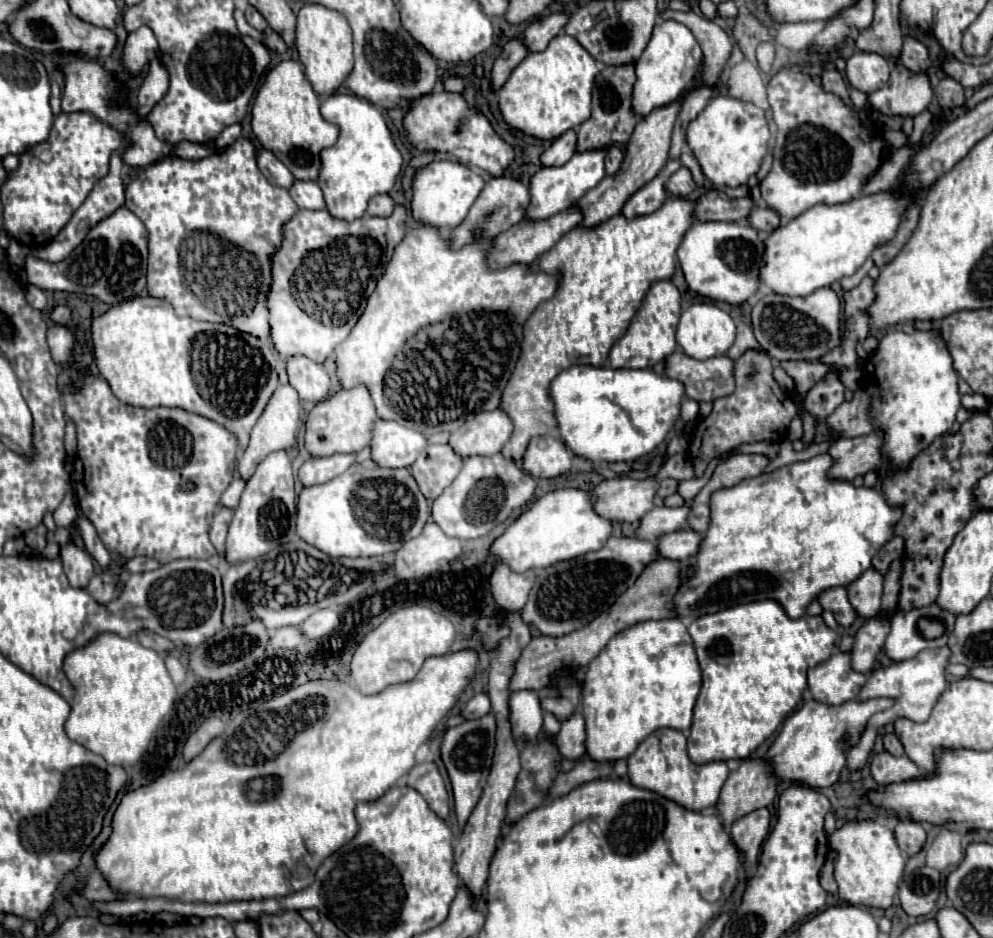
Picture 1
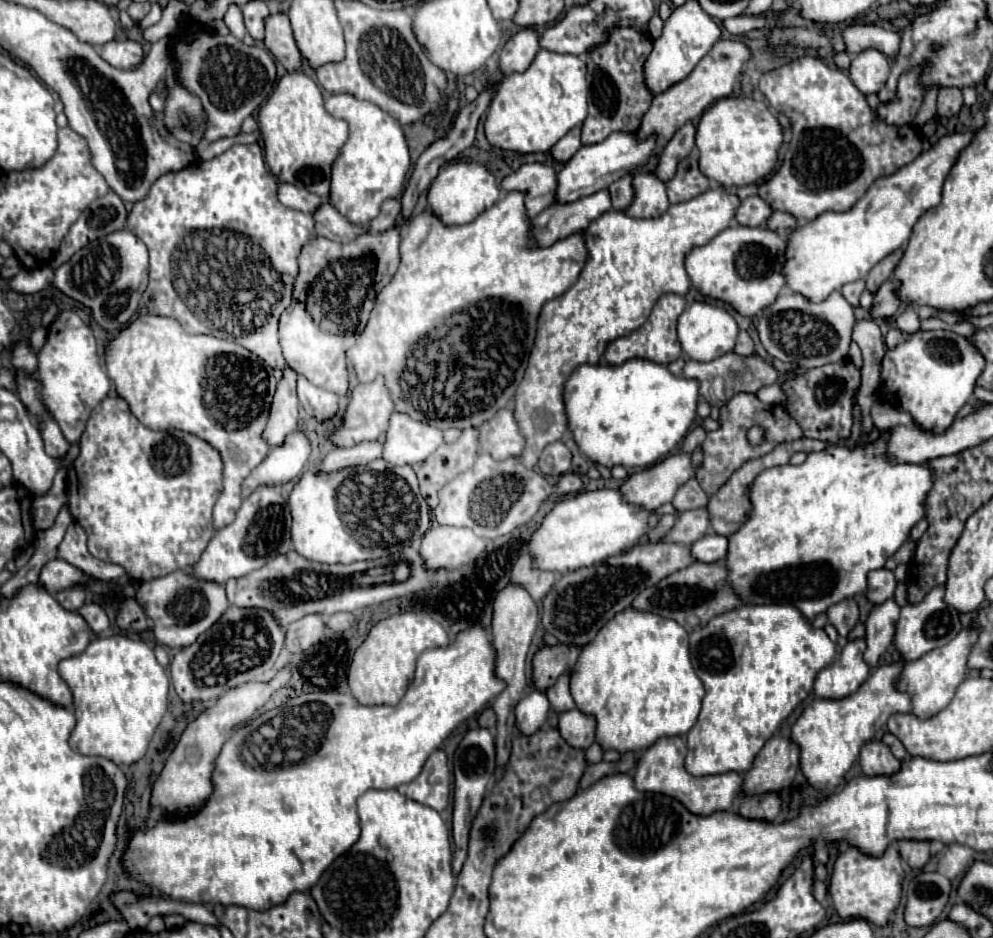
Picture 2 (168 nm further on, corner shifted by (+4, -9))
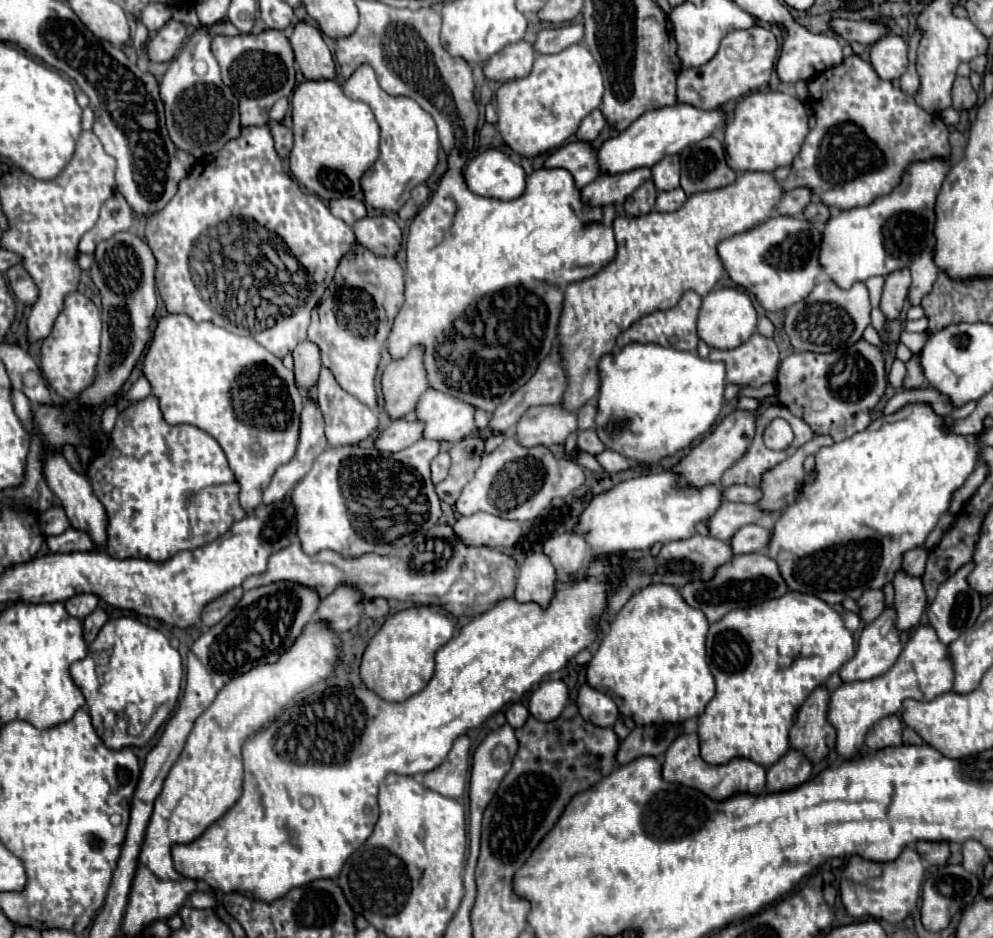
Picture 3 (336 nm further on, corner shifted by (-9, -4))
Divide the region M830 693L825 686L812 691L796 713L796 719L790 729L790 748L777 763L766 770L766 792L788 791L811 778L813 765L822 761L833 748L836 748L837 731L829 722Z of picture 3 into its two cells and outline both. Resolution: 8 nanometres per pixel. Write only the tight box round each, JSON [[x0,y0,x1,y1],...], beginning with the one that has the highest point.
[[790,688,837,764],[766,749,814,792]]

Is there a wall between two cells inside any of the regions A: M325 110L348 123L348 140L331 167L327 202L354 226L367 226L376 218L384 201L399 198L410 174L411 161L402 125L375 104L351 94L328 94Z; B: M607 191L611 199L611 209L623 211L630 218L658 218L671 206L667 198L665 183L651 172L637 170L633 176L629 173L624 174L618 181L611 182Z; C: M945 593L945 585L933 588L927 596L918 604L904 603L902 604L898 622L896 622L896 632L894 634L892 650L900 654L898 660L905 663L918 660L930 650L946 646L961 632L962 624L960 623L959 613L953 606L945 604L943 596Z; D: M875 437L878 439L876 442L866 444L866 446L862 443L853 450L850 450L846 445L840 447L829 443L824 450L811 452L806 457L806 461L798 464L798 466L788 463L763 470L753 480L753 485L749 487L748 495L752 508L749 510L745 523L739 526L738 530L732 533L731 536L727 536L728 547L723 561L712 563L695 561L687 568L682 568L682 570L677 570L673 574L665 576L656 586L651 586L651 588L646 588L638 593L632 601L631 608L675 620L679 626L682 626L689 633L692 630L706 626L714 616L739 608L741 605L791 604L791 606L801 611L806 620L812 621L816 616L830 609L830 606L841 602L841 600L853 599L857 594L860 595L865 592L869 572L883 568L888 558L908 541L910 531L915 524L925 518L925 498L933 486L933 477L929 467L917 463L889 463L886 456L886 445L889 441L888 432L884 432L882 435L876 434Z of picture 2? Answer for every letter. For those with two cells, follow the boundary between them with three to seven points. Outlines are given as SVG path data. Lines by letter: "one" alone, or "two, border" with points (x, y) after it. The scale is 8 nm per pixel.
A: one
B: two, border (633, 176), (632, 199), (622, 210)
C: one
D: two, border (723, 561), (726, 571), (725, 581), (741, 604)

